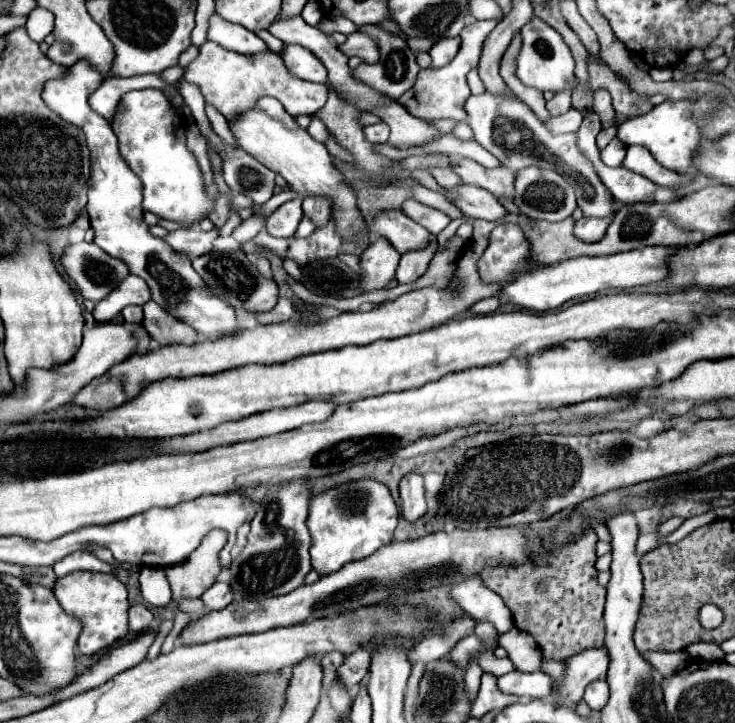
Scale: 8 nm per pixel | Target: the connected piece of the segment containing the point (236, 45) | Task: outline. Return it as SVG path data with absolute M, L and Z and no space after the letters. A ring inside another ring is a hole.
M216 12L208 20L208 40L218 42L220 46L240 54L256 54L260 50L266 50L264 40L260 40L254 32L246 30L240 24L232 24L224 20Z

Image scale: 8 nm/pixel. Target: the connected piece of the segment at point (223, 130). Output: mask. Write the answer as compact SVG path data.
M206 104L206 116L208 116L208 120L210 120L210 124L212 124L212 130L222 138L222 142L224 142L224 146L226 148L232 148L232 150L236 150L238 146L236 146L236 138L232 136L232 132L230 132L230 126L228 126L228 122L226 122L226 118L212 106L212 104Z

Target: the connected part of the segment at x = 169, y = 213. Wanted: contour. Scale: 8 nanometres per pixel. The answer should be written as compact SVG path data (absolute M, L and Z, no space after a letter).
M156 88L132 90L122 96L120 108L122 114L112 120L112 128L118 136L124 160L144 184L142 208L164 220L198 224L200 218L212 210L212 196L204 190L198 162L186 148L184 124L178 124L178 116L164 92Z

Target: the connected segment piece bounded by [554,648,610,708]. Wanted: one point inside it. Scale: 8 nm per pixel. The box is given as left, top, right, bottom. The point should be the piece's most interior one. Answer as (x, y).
(590, 665)

